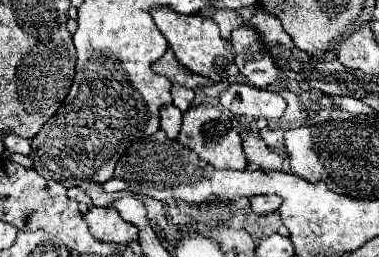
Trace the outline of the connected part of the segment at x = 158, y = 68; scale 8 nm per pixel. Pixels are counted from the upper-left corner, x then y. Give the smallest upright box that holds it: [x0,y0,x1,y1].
[152,48,212,88]

